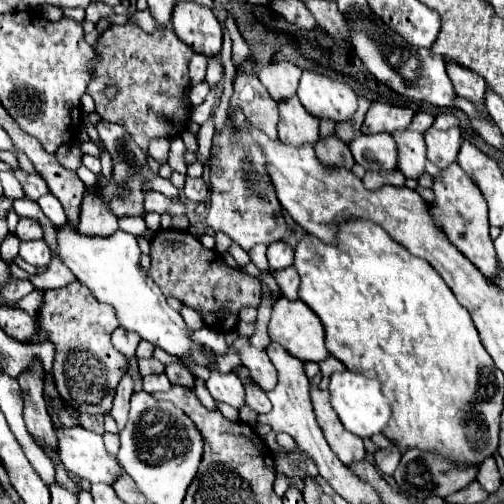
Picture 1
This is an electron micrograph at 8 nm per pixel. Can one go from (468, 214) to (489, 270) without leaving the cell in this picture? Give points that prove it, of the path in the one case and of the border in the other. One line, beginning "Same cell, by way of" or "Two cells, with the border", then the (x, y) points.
Same cell, by way of (477, 220)

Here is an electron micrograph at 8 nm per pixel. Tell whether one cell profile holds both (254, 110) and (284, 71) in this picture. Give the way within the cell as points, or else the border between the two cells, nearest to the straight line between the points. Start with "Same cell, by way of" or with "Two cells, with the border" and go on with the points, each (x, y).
Two cells, with the border (251, 69), (259, 77), (259, 80), (261, 80), (263, 86), (267, 88), (268, 95), (271, 95), (271, 98), (275, 100), (276, 103), (278, 103)

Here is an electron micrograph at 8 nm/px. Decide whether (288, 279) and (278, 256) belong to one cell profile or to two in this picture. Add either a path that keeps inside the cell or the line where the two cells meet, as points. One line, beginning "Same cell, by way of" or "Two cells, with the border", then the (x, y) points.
Two cells, with the border (272, 272), (275, 270), (282, 270), (283, 268), (289, 268), (289, 266), (293, 265)

